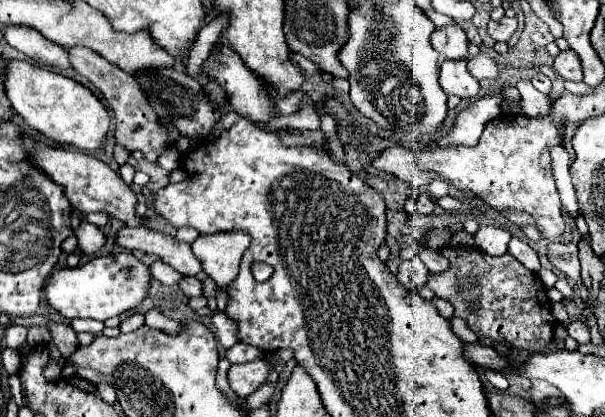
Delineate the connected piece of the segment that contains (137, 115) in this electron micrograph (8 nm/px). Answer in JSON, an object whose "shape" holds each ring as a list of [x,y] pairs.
{"shape":[[[68,47],[66,51],[68,51],[68,59],[70,59],[72,69],[76,73],[80,73],[82,77],[86,77],[102,93],[102,97],[108,101],[108,109],[114,115],[114,139],[116,139],[116,143],[126,147],[128,151],[140,149],[148,161],[156,163],[156,157],[168,145],[168,131],[158,125],[158,117],[152,113],[152,109],[146,101],[146,95],[140,89],[140,85],[134,81],[134,77],[124,73],[116,65],[108,63],[104,57],[100,57],[92,49]]]}

